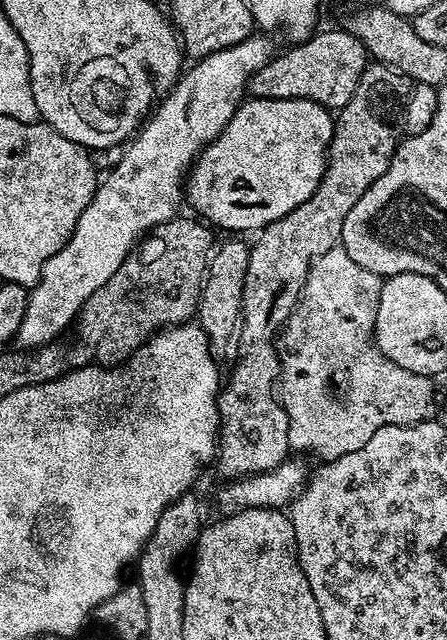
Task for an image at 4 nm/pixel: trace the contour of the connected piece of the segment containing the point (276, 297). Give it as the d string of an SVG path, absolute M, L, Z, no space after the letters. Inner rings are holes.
M374 61L365 67L352 101L337 112L324 177L316 193L304 205L280 217L280 221L257 232L258 240L250 247L248 273L244 273L242 317L236 332L238 352L234 355L230 380L227 383L225 380L218 393L220 438L216 464L223 480L263 475L285 463L291 454L288 413L276 394L282 360L274 338L281 327L289 324L315 259L339 246L348 209L356 206L371 185L384 177L384 169L388 169L404 138L411 86L408 76L383 63Z

